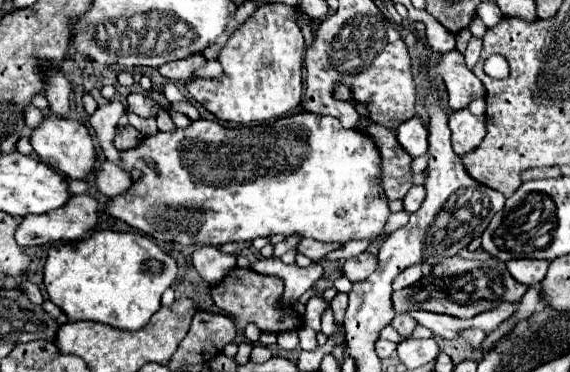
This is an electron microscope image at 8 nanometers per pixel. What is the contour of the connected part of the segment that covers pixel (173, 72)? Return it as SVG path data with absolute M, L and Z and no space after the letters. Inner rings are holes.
M199 53L193 57L181 59L181 61L169 61L165 65L159 65L157 69L169 81L189 81L189 79L193 79L193 71L197 67L201 67L203 63L205 63L205 57Z

